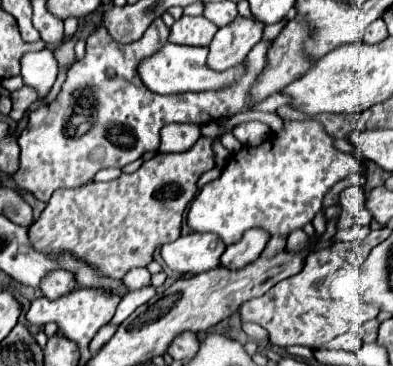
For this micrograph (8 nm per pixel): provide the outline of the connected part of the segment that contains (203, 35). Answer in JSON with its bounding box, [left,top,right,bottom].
[170,16,218,46]

